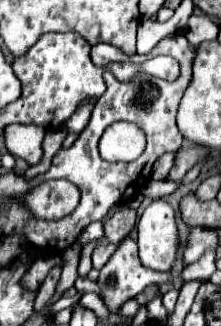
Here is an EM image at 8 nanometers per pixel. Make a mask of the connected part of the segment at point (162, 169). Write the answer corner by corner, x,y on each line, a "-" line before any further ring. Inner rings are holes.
166,153
162,155
153,165
151,179
163,181
167,178
174,164
175,153

